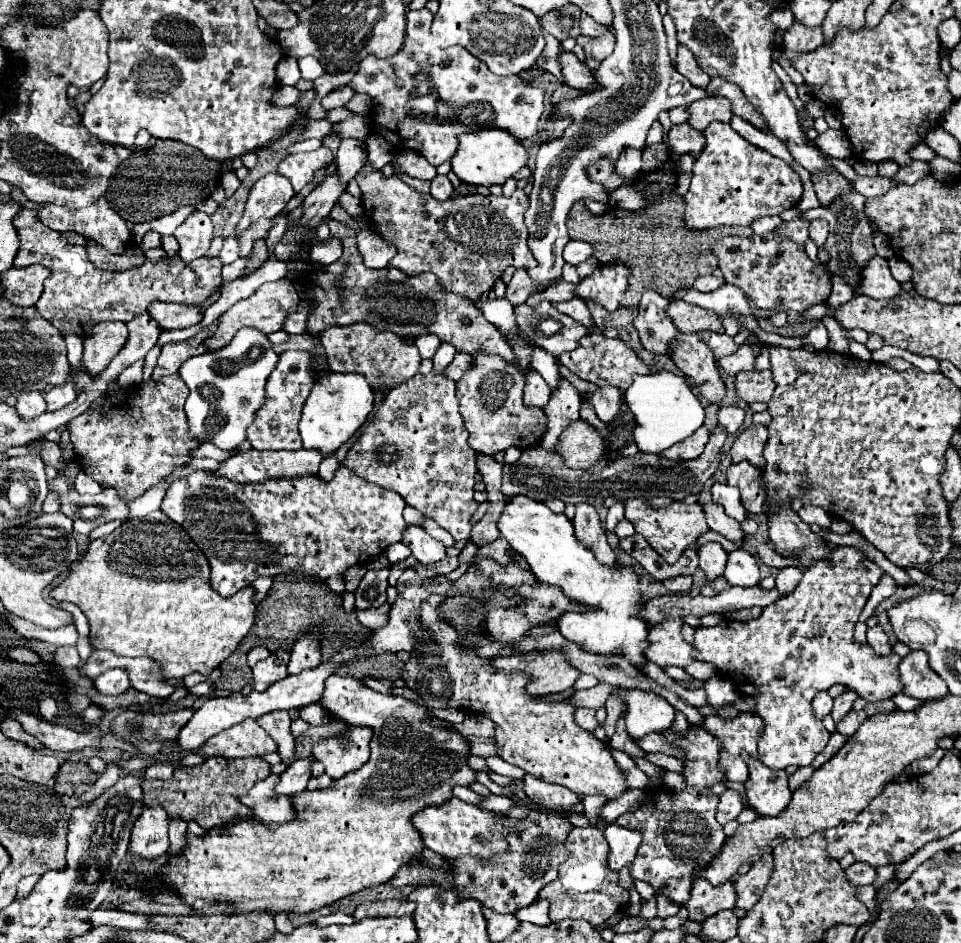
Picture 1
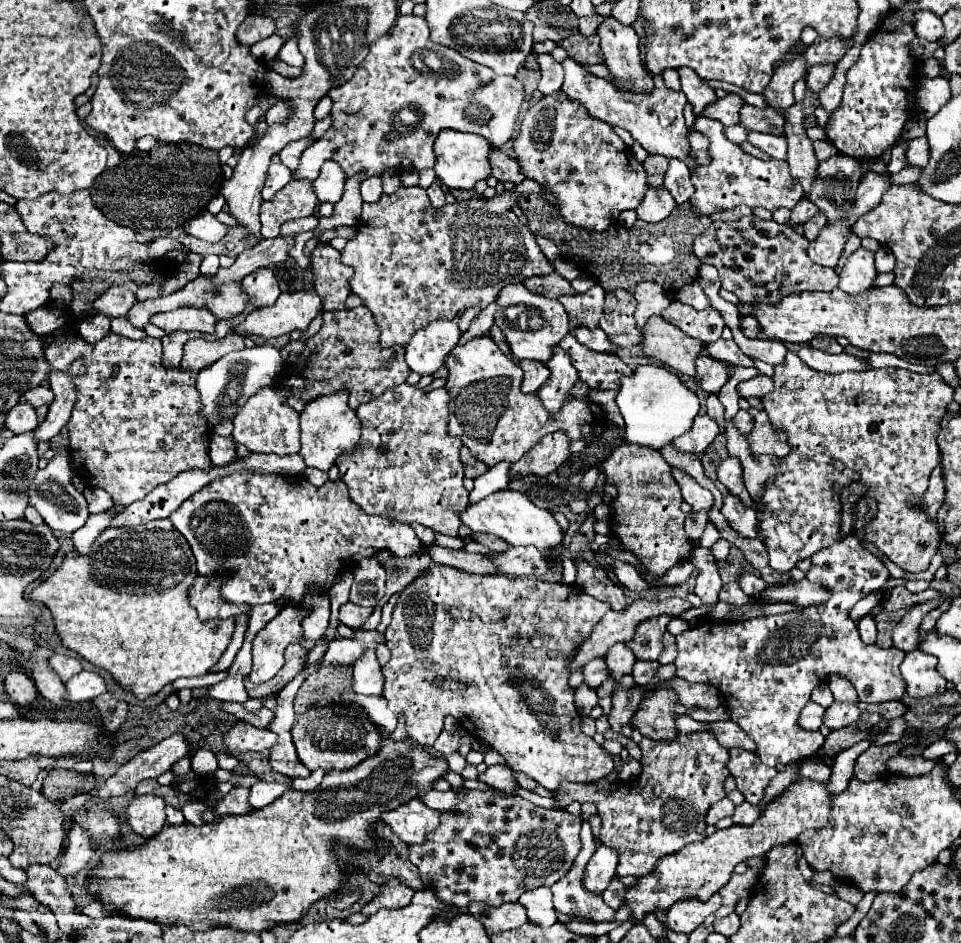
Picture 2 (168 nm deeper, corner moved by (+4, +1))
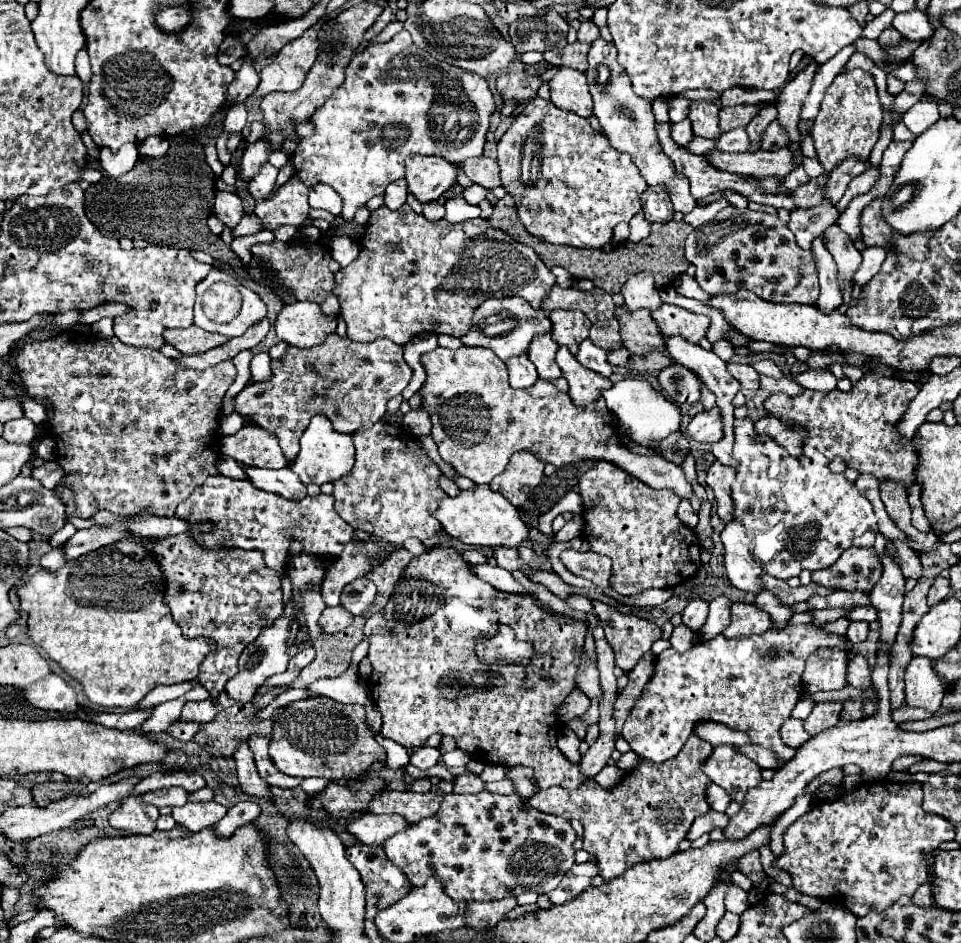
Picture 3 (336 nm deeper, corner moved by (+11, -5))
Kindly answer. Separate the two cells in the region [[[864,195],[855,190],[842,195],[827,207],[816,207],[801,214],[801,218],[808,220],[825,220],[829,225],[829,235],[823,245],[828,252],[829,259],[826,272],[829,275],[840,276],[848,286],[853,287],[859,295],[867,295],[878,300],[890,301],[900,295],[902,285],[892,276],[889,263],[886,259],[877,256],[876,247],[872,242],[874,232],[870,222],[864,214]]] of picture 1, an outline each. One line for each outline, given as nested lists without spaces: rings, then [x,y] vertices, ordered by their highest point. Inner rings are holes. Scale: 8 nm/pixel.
[[[855,190],[842,195],[834,203],[827,207],[816,207],[809,209],[801,214],[801,218],[808,220],[825,220],[829,225],[829,235],[823,245],[823,249],[828,252],[829,259],[826,266],[826,272],[829,275],[840,276],[848,286],[853,287],[857,292],[858,286],[862,281],[862,271],[870,263],[872,258],[876,258],[876,247],[872,242],[874,232],[871,229],[870,222],[864,214],[865,198],[864,195]]]
[[[876,256],[862,271],[862,281],[856,293],[878,300],[890,301],[897,298],[901,291],[902,285],[892,276],[888,261]]]

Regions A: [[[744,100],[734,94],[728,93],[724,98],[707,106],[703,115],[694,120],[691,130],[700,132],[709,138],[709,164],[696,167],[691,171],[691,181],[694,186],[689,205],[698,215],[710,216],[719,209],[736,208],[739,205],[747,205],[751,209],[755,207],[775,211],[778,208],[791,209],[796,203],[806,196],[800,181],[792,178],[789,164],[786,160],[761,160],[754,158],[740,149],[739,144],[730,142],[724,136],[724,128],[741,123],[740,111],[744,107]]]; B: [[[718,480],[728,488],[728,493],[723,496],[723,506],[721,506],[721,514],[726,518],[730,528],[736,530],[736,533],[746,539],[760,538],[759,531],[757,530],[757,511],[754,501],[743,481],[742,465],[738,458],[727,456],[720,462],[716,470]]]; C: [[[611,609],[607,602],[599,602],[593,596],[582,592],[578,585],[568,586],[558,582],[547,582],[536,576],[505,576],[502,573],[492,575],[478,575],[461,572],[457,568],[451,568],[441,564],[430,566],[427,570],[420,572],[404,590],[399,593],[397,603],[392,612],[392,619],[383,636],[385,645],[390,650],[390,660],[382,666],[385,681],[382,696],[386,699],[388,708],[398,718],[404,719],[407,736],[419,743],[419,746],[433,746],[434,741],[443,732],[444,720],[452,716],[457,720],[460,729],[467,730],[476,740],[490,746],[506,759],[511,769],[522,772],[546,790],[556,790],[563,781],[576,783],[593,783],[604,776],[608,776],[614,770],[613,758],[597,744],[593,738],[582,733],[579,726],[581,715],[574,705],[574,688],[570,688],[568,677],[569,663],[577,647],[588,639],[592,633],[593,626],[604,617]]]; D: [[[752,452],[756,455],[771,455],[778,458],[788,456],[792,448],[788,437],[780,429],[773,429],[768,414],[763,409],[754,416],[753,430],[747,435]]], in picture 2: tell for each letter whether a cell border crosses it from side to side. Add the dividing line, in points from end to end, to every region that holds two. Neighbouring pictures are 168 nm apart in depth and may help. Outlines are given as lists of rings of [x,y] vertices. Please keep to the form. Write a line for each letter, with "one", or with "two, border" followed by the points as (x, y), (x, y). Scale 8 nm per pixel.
A: two, border (703, 115), (716, 119), (725, 126)
B: two, border (728, 493), (732, 493), (746, 505), (755, 508)
C: one
D: one

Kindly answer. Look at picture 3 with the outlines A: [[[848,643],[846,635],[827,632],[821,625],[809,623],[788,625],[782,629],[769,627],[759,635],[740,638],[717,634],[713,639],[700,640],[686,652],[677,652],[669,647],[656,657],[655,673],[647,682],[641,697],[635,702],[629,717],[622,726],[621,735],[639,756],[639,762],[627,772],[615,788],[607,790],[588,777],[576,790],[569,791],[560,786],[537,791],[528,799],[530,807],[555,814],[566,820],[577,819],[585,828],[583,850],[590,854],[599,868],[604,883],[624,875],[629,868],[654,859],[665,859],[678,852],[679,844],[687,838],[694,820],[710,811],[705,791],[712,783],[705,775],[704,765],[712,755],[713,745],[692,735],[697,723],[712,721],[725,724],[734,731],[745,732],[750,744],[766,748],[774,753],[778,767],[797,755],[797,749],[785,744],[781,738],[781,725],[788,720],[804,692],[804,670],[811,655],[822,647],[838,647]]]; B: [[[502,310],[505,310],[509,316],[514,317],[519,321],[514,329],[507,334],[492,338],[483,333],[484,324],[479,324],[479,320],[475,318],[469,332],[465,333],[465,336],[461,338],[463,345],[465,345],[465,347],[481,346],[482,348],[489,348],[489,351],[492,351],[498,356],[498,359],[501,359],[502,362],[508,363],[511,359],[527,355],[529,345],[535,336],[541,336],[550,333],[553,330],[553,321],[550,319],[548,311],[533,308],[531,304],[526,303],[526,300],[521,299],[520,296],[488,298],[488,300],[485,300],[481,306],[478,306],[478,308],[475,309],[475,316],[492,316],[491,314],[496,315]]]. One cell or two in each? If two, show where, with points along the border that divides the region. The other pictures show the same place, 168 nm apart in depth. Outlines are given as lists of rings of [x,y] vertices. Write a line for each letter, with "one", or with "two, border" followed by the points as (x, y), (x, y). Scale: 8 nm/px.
A: two, border (691, 734), (679, 751), (671, 758), (660, 762), (651, 761), (645, 757), (640, 759)
B: one

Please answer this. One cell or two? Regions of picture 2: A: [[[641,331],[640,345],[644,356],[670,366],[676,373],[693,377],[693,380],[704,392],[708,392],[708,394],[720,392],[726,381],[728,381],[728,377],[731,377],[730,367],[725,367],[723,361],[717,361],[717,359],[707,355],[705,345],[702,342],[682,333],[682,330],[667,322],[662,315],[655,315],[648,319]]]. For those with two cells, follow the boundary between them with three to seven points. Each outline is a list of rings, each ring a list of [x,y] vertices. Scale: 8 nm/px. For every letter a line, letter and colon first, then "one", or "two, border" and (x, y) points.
A: two, border (705, 353), (703, 352), (694, 361), (695, 374), (692, 376)

